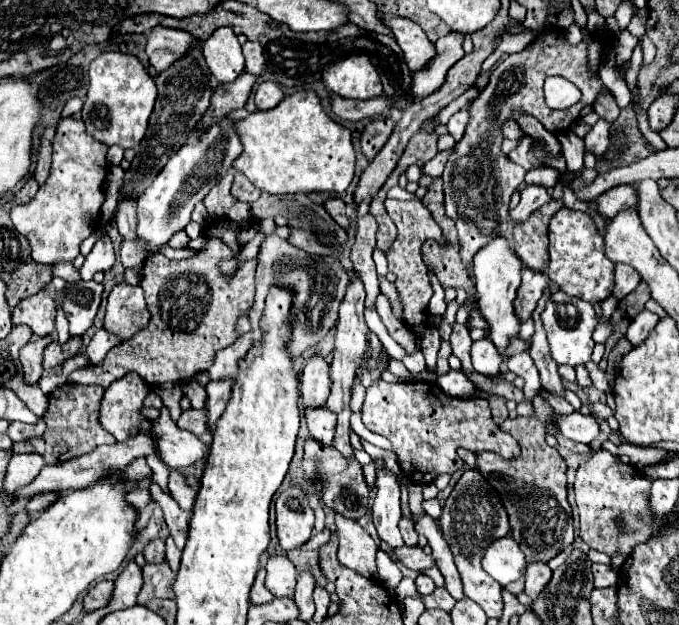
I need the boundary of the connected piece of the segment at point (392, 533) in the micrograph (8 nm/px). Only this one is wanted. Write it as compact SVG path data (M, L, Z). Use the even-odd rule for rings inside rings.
M375 460L377 466L377 498L373 502L373 524L379 538L391 548L403 546L399 532L401 520L401 502L399 502L399 484L391 472L383 468L383 460Z

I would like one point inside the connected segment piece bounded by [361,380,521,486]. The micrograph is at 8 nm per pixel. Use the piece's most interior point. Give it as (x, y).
(425, 427)

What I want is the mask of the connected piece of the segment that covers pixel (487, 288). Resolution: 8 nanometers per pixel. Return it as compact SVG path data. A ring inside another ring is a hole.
M495 238L495 240L487 242L487 246L479 248L473 258L473 278L475 278L477 298L479 298L479 312L487 318L487 322L491 326L491 340L505 358L505 362L502 362L500 366L501 373L507 371L505 348L509 344L509 338L519 334L519 320L515 318L513 300L515 300L517 288L521 284L521 266L523 266L521 258L513 252L513 248L509 246L509 242L505 238Z

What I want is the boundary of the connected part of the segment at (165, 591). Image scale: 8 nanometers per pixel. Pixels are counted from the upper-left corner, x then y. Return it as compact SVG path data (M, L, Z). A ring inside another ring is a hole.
M163 560L161 564L145 562L143 578L145 578L145 584L139 592L141 606L147 606L153 598L171 598L171 600L175 598L175 592L173 592L175 572L169 568L167 560Z

